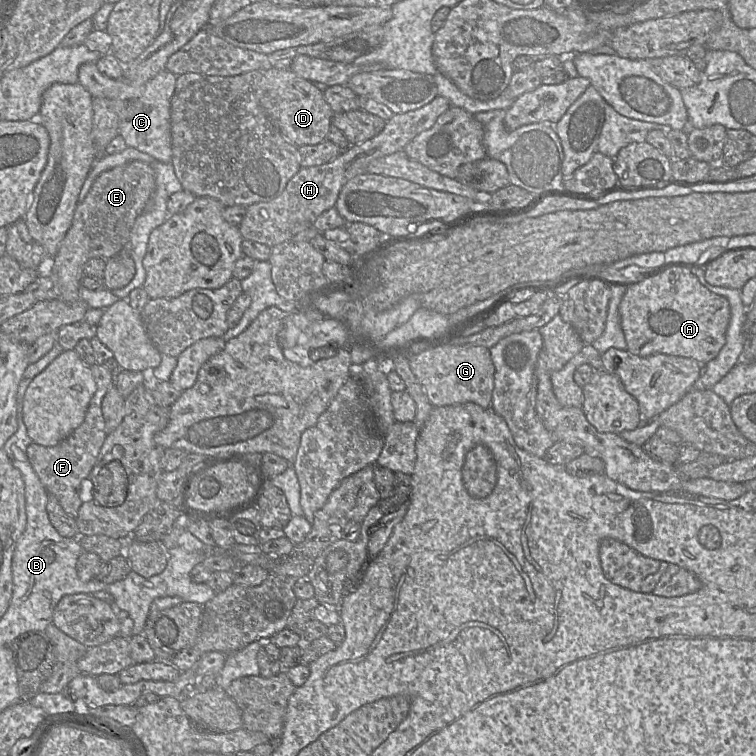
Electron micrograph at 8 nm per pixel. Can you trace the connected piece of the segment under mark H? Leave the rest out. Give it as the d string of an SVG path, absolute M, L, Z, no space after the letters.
M437 95L419 109L394 114L386 121L384 129L378 135L362 143L350 145L333 160L316 166L301 167L279 196L245 207L244 218L238 225L242 237L269 247L291 240L300 231L313 226L320 214L335 206L340 190L347 181L367 173L367 167L373 160L402 151L414 137L430 129L437 118L450 107L447 98Z

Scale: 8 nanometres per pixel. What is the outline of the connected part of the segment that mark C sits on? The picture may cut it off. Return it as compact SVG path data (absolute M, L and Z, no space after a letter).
M85 63L78 70L79 83L92 98L106 98L114 103L119 119L119 134L127 147L150 155L154 159L170 163L172 157L170 103L177 76L166 68L141 85L132 85L124 79L111 79L102 74L95 63Z

